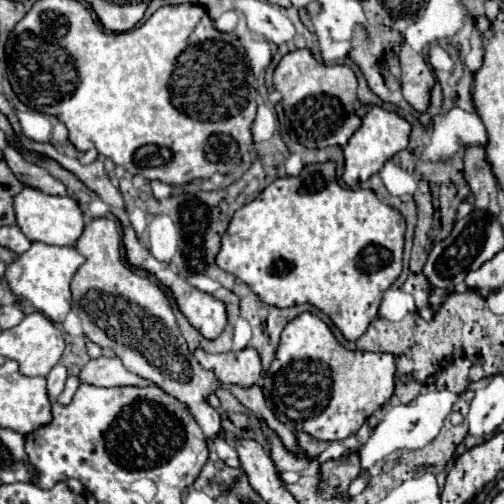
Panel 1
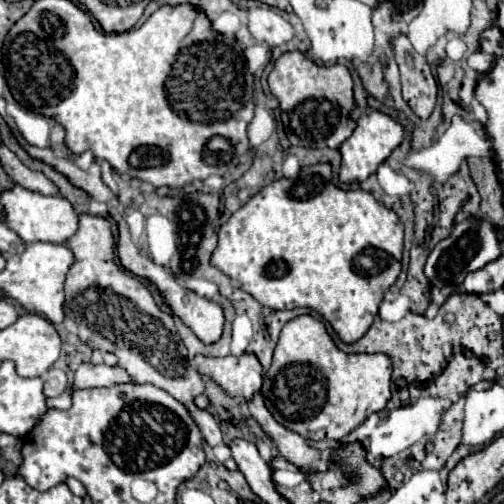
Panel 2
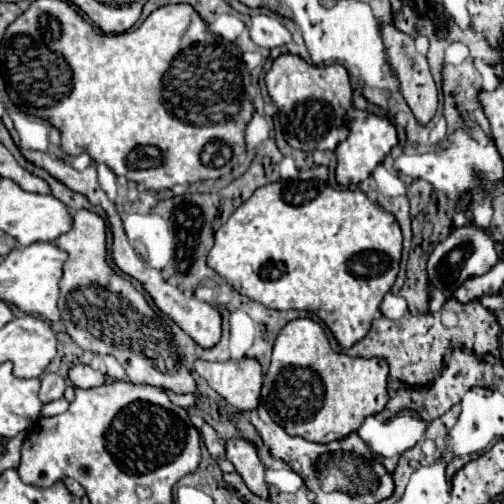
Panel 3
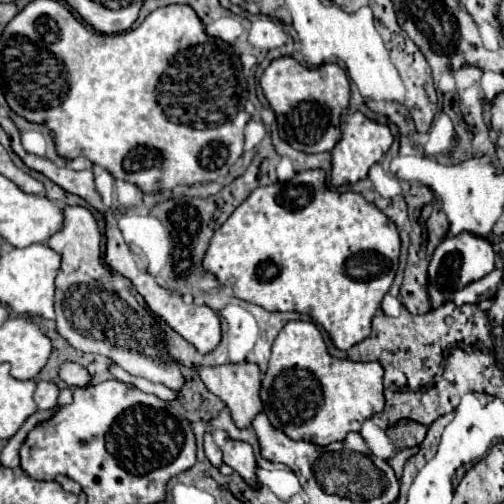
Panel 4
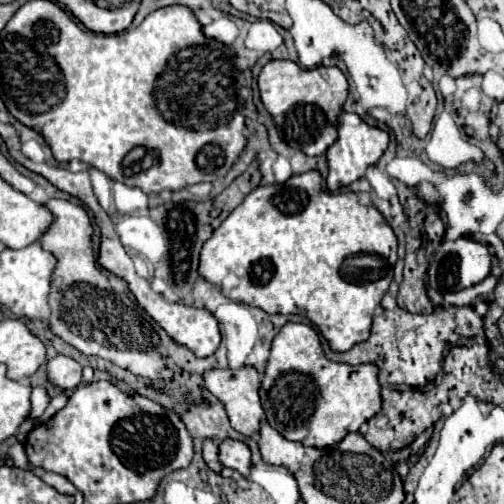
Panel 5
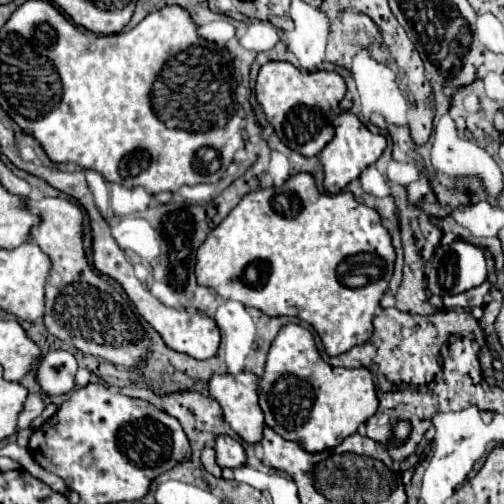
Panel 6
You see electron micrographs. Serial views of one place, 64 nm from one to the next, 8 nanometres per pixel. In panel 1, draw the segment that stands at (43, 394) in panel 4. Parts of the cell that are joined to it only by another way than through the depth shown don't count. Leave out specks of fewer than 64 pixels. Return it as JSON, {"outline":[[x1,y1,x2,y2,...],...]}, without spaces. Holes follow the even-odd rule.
{"outline":[[54,366,54,368,50,370,50,374,46,376,46,378,48,378,48,396,50,396,52,400,56,400,58,394,64,390,66,376,68,376,68,372,66,372,64,366]]}

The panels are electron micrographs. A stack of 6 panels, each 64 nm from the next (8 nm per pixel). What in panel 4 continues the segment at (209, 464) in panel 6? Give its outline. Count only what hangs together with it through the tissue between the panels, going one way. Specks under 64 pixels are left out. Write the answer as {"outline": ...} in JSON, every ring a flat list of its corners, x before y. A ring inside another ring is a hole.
{"outline":[[206,432,206,434,204,434,204,450,206,450,208,460,218,468,218,466,222,464,222,452,220,452,220,448,214,444,214,440,212,440,212,434,210,434,210,432]]}

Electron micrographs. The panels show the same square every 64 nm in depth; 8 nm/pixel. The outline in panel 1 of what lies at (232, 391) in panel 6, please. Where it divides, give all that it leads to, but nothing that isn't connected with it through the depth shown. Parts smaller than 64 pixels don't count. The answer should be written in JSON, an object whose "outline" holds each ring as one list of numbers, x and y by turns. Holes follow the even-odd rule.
{"outline":[[198,348,194,356,204,368,214,370,220,382,228,384,252,386,254,382,258,382,262,372,262,362,254,348,244,348,240,352,222,352,222,354,210,354]]}

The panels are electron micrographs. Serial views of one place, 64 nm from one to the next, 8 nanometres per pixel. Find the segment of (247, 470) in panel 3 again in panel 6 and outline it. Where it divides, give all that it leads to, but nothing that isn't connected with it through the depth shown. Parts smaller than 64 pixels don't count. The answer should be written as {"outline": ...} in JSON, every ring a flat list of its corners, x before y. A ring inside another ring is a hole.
{"outline":[[218,436,216,438,216,462,220,464,220,468,238,468,246,464,246,450,242,448,242,444,230,436]]}

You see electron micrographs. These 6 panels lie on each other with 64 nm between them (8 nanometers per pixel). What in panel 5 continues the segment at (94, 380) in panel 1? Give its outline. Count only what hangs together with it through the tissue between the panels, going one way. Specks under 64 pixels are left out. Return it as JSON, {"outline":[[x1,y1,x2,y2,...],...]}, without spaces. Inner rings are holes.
{"outline":[[56,356,48,360,48,378,62,390,74,390,78,384,82,384,82,368,70,356]]}

